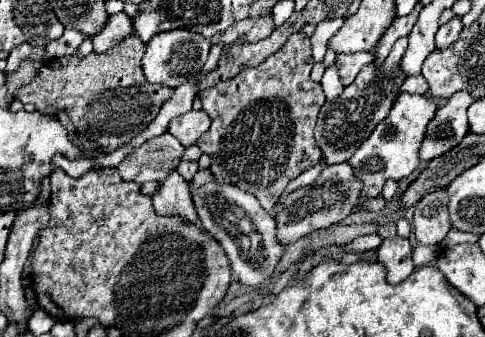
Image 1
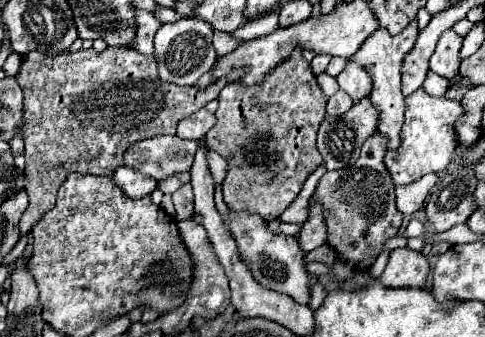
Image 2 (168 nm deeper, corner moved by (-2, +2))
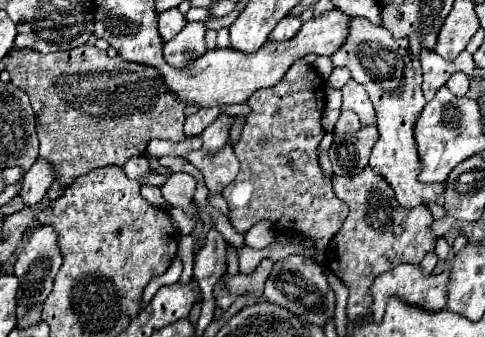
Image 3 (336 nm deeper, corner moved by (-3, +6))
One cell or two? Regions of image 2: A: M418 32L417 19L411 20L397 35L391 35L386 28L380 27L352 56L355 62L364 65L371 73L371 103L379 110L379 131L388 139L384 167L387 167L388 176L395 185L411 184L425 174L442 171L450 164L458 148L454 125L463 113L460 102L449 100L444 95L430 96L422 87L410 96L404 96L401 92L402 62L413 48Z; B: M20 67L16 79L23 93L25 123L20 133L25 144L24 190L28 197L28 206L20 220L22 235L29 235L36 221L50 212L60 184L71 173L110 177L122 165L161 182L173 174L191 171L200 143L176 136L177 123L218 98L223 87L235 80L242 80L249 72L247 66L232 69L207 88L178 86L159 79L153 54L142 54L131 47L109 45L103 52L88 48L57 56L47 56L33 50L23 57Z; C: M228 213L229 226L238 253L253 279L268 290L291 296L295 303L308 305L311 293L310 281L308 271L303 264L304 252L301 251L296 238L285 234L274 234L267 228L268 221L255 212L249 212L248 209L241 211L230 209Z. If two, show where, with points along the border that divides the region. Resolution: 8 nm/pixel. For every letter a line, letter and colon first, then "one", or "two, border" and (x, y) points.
A: two, border (406, 96), (403, 120), (399, 129), (398, 145), (388, 149)
B: two, border (175, 134), (157, 134), (134, 142), (123, 153), (122, 164)
C: one

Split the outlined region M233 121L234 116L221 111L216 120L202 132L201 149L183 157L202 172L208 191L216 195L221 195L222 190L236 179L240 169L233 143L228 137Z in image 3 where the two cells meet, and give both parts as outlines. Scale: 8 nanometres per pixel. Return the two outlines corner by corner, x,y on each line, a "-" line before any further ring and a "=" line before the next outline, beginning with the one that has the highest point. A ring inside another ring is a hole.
221,111
216,120
212,121
212,124
208,125
208,128
202,132
203,146
201,146
201,150
207,153
215,153
224,147
226,142
229,142
228,134
233,121
234,116
=
230,141
215,153
198,149
184,155
183,159
202,172
208,191
216,195
221,195
222,190
236,179
240,169

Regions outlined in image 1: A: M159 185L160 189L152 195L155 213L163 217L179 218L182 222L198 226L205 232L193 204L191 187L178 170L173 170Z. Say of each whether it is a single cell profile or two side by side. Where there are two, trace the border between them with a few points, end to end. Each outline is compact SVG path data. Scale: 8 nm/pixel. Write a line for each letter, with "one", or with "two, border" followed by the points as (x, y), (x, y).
A: one

